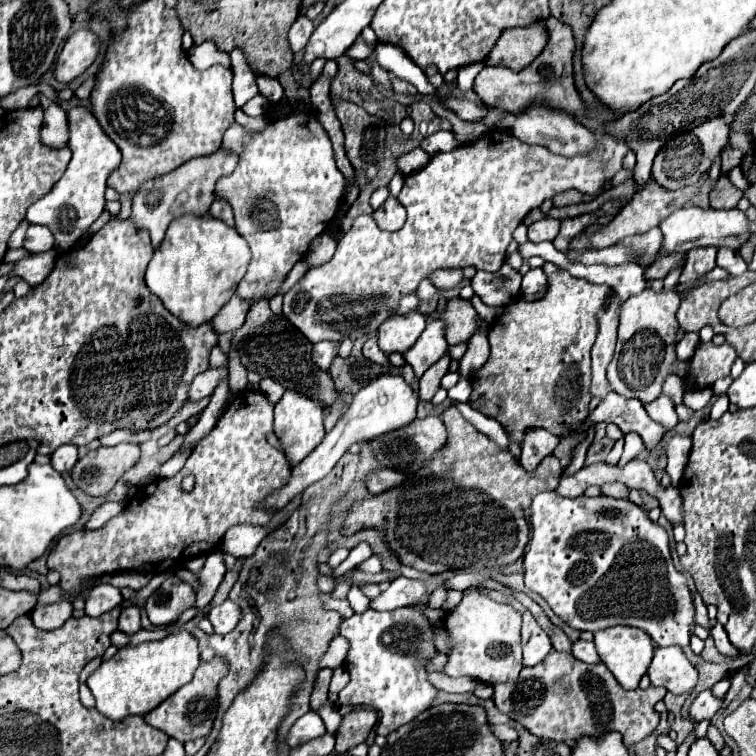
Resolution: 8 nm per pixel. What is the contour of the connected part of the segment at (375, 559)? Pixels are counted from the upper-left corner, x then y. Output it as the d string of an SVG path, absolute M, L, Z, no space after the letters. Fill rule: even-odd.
M371 556L358 565L358 569L370 574L377 574L383 571L382 561L378 556Z

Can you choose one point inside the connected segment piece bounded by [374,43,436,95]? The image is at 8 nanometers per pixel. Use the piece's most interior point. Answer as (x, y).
(389, 57)

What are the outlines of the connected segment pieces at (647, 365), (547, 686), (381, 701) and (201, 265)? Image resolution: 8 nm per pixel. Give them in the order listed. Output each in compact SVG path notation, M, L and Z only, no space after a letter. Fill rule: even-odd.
M644 289L640 295L630 297L620 305L620 327L618 327L618 343L616 343L616 355L612 363L608 365L608 383L612 391L616 391L622 397L628 399L640 399L642 403L654 401L662 393L662 381L666 375L676 373L684 377L686 363L680 363L674 351L674 335L678 331L676 323L676 311L680 307L680 295L676 291L660 291L654 293L652 289Z
M550 651L540 665L524 667L516 681L494 685L492 701L500 713L518 721L538 737L556 743L574 743L582 737L598 739L618 731L624 737L624 745L630 747L658 727L660 715L654 711L654 705L664 699L664 695L664 687L624 691L604 663L588 665L570 653Z
M428 603L396 611L368 609L362 615L342 621L340 625L340 635L350 641L350 651L344 661L350 673L350 683L340 691L340 705L364 705L376 709L382 719L380 735L384 737L430 709L432 701L440 693L428 681L426 671L426 665L436 655L434 627L424 615L426 609Z
M184 215L170 223L162 245L154 251L146 271L146 287L176 315L184 325L198 327L230 301L250 261L250 249L242 235L226 223L202 215Z

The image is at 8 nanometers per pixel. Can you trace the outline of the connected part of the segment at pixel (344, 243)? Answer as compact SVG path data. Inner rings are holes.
M490 129L474 143L460 145L448 153L432 155L426 167L406 177L404 189L398 196L408 211L404 227L392 233L382 231L376 227L372 217L360 215L352 229L338 241L334 257L326 265L310 269L288 293L284 293L284 315L312 343L324 339L340 343L344 337L356 341L358 337L374 335L378 327L392 315L392 307L396 307L402 297L414 293L418 283L436 269L474 265L476 269L498 271L505 262L514 229L523 222L530 209L540 207L546 199L570 189L594 195L606 177L612 177L616 171L620 171L622 157L626 155L628 147L610 135L602 135L598 145L600 147L594 155L570 159L560 157L542 145L524 143L504 129ZM356 319L366 319L366 329L358 329Z

